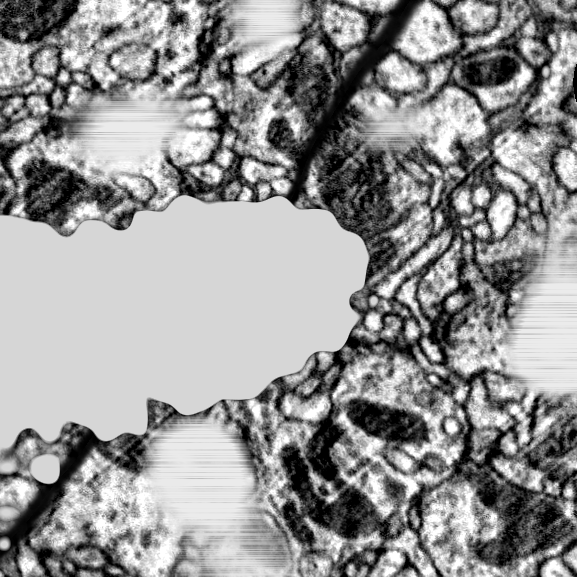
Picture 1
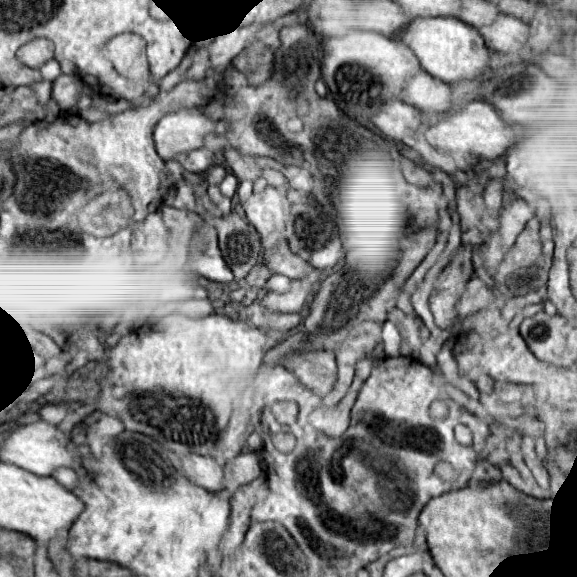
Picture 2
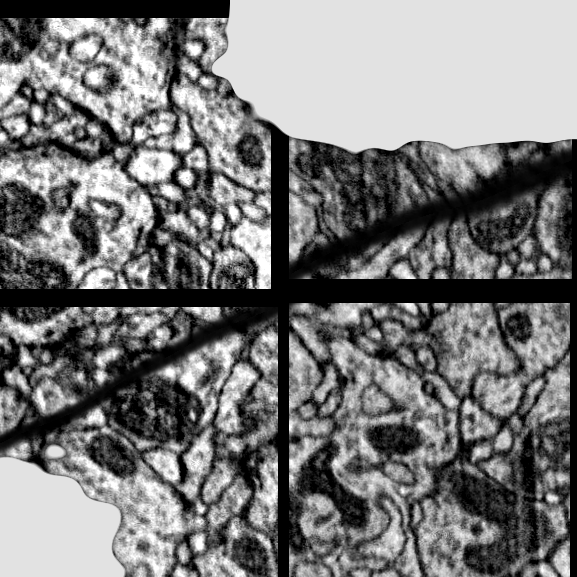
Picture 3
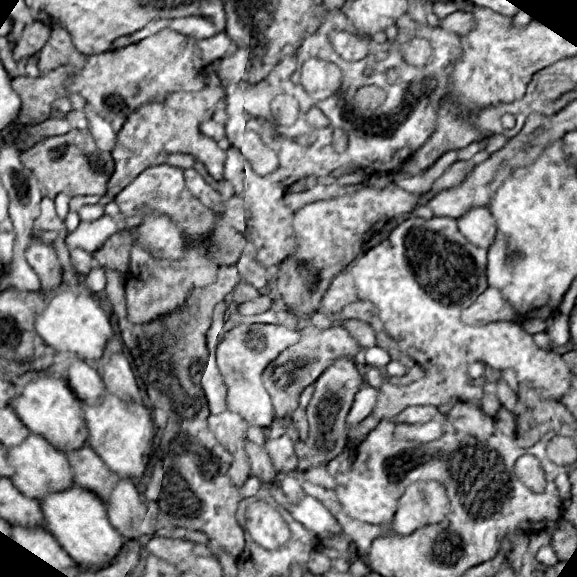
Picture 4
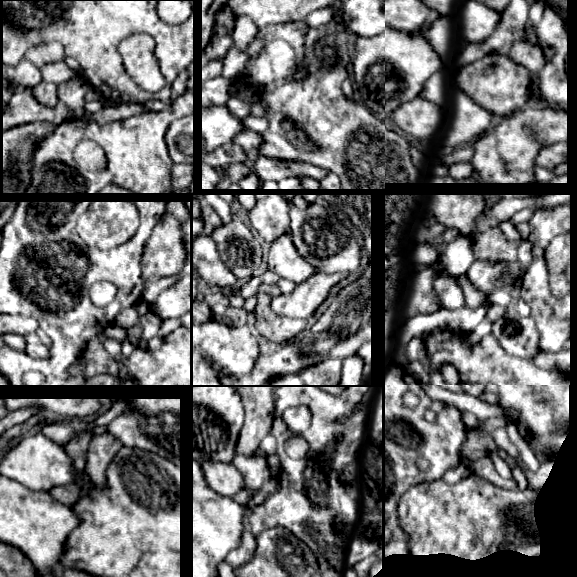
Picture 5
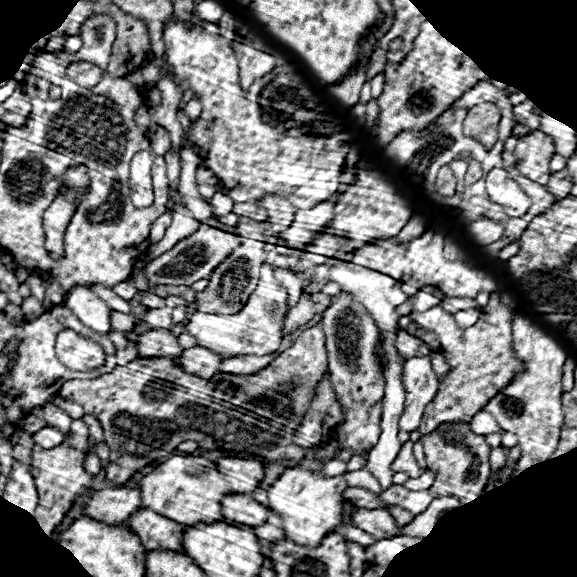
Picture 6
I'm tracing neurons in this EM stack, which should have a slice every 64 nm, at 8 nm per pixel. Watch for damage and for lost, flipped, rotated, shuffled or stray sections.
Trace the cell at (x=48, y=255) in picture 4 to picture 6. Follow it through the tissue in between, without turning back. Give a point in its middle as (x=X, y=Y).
(x=379, y=524)

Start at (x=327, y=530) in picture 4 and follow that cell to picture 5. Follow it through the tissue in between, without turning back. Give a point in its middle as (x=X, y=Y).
(x=214, y=125)

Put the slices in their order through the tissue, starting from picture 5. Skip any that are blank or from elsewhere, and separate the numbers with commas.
5, 2, 1, 3, 6, 4

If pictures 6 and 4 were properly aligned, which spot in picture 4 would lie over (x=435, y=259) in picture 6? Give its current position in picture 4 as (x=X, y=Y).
(x=257, y=185)

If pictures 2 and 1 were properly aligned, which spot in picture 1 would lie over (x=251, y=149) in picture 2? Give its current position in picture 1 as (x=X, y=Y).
(x=267, y=161)

